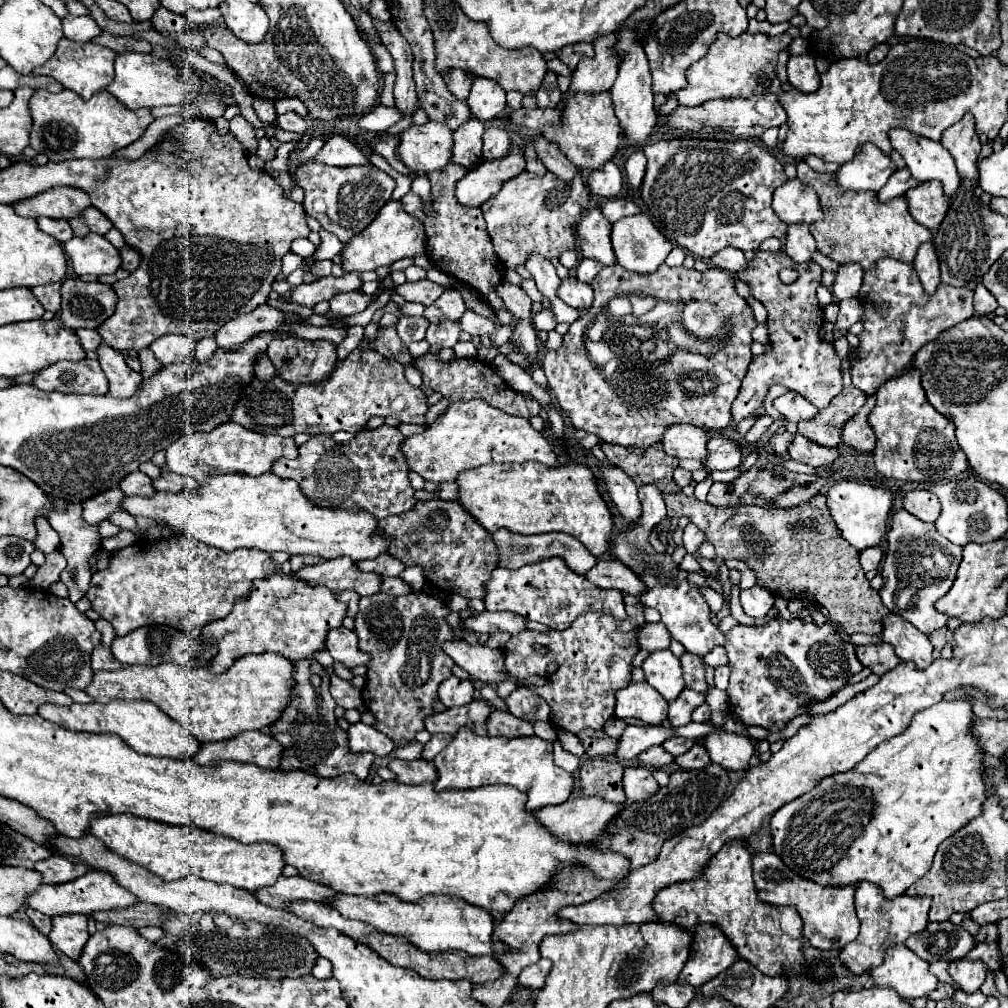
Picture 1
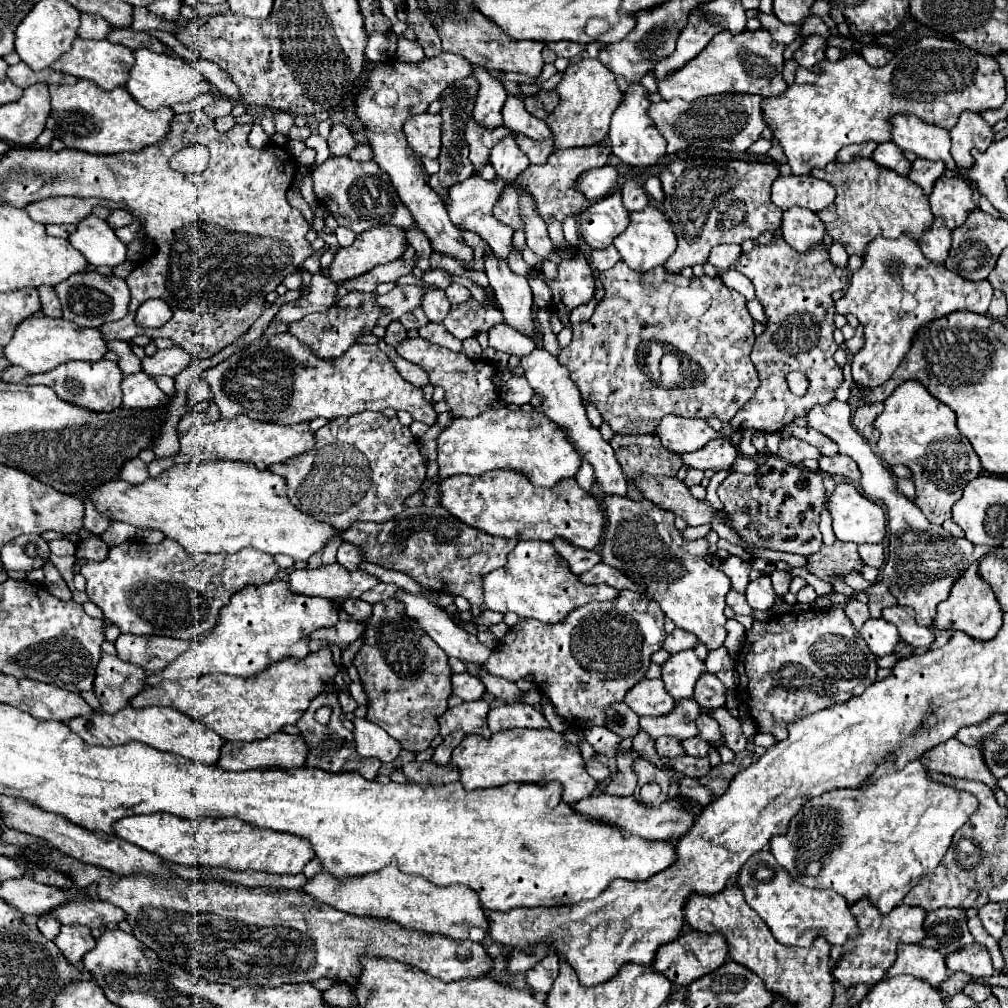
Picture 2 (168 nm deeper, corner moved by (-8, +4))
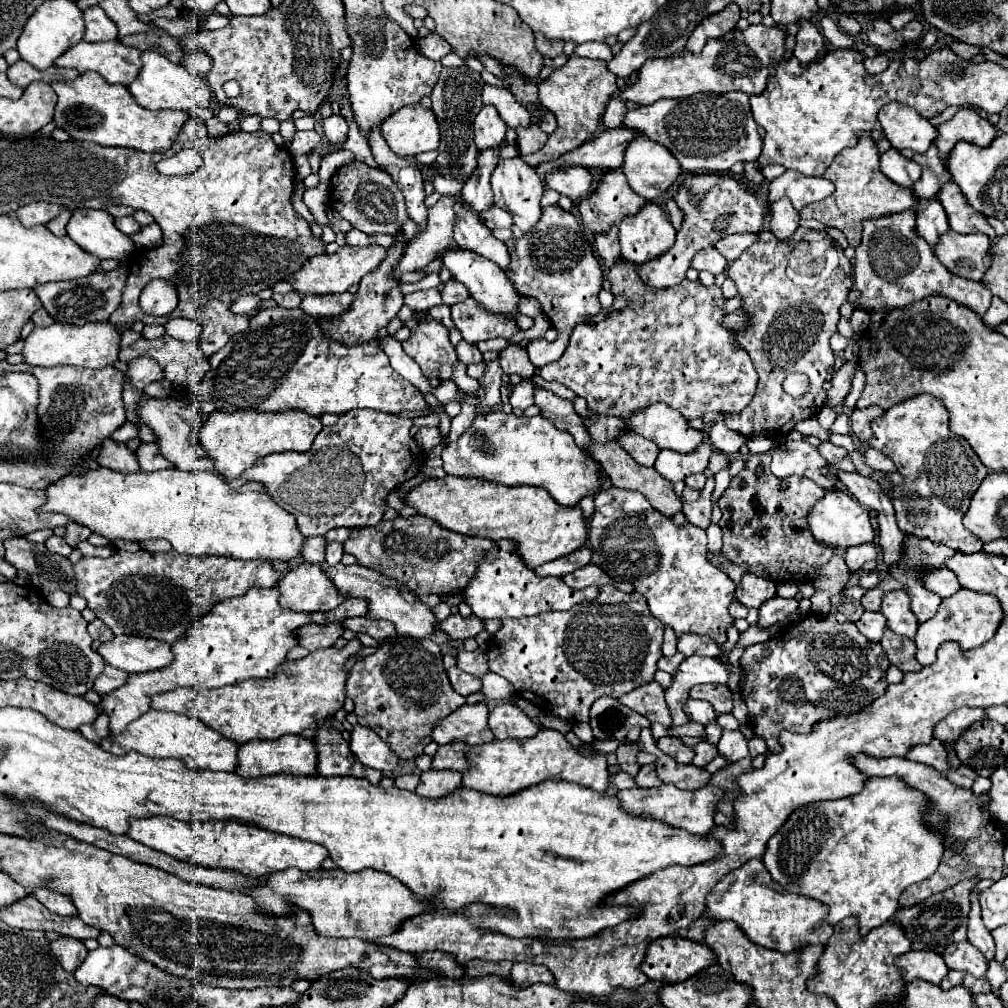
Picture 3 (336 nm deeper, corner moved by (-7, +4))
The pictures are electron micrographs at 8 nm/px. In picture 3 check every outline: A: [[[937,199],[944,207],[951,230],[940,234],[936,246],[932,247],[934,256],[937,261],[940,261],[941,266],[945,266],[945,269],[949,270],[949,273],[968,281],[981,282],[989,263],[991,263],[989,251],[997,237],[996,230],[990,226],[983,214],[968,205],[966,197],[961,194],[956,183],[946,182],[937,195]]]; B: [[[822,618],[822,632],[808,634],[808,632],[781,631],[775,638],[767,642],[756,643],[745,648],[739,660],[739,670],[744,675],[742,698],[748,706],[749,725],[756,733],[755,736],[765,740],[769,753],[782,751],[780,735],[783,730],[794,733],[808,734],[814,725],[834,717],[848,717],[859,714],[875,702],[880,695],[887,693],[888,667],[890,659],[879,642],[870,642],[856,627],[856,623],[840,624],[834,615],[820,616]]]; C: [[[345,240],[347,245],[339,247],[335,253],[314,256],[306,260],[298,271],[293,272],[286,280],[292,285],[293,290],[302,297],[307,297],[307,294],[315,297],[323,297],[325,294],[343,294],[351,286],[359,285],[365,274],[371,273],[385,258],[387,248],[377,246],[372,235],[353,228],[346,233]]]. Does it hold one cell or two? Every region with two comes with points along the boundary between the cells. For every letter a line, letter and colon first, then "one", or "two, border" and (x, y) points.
A: two, border (951, 229), (959, 232), (981, 232), (993, 242)
B: one
C: two, border (374, 243), (364, 246), (347, 245)

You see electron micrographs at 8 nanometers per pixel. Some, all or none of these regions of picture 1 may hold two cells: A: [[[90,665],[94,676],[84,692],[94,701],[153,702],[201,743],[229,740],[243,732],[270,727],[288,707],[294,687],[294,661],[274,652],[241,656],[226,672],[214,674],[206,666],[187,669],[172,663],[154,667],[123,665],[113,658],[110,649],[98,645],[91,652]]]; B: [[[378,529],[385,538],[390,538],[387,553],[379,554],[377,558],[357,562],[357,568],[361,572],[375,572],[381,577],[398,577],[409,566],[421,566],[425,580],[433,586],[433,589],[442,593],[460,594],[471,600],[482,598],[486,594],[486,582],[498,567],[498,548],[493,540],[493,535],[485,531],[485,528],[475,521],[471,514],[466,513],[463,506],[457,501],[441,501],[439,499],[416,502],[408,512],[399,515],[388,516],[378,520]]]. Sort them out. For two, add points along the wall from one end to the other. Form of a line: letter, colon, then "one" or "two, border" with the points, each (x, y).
A: two, border (123, 666), (117, 669), (101, 670), (94, 673)
B: two, border (385, 553), (395, 557), (405, 567)

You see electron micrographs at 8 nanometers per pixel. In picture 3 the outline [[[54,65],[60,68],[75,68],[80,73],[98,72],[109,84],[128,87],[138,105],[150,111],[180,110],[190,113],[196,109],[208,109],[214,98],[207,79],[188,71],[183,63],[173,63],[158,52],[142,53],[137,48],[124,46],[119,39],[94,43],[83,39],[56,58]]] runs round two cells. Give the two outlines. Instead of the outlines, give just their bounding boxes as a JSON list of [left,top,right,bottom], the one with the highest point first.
[[54,39,143,87],[128,51,214,113]]

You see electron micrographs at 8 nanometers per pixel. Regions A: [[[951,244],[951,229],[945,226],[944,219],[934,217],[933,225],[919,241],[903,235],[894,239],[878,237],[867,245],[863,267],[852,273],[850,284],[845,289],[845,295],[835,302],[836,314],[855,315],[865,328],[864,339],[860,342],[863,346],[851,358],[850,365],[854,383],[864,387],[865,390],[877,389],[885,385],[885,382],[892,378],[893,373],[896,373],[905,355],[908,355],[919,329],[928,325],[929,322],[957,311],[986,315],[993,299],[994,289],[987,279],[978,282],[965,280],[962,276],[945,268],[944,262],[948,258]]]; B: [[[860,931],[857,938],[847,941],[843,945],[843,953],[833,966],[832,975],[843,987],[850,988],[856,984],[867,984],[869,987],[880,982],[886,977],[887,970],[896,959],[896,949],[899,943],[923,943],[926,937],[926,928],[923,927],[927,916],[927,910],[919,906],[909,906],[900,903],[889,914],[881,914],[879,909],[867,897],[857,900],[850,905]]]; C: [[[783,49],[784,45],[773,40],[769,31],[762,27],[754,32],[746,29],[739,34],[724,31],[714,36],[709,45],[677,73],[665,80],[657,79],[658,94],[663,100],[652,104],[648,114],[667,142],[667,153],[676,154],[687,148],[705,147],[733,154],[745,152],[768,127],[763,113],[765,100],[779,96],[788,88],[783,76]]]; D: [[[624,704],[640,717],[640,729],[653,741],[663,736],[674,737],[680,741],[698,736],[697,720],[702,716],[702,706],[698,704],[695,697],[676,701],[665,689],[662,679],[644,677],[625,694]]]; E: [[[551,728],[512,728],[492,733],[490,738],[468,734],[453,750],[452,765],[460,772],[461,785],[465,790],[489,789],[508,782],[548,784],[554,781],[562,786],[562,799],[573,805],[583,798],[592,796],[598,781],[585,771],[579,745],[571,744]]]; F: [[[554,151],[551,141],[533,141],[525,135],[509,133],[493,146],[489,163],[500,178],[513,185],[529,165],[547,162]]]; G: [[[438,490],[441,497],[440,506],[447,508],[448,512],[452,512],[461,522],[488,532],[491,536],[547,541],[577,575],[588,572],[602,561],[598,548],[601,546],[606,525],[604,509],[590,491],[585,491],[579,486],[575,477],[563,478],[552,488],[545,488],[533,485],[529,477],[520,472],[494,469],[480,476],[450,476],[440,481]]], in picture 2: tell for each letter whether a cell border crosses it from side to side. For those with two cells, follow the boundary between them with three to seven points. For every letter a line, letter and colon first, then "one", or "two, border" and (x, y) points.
A: two, border (918, 241), (920, 251), (926, 257), (933, 262), (943, 264)
B: one
C: two, border (766, 98), (752, 93), (726, 92), (698, 97), (693, 101), (679, 98), (663, 99)
D: two, border (676, 701), (673, 707), (663, 715), (640, 717)
E: one
F: two, border (516, 134), (516, 144), (530, 164)
G: two, border (549, 542), (555, 536), (560, 536), (575, 545), (590, 550), (597, 550)

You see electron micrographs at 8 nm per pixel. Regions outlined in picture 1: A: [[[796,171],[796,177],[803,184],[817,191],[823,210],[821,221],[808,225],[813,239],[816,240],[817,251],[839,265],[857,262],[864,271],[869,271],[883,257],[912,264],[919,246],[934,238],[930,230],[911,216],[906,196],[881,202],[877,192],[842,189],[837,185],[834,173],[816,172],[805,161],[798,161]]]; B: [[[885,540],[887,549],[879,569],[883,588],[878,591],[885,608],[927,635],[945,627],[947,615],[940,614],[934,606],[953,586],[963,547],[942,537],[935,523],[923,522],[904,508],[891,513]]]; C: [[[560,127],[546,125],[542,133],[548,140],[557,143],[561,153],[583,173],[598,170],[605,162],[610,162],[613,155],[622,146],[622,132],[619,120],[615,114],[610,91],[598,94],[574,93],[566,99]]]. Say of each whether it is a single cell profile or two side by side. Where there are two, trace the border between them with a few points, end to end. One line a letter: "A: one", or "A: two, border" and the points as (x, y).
A: one
B: one
C: one

